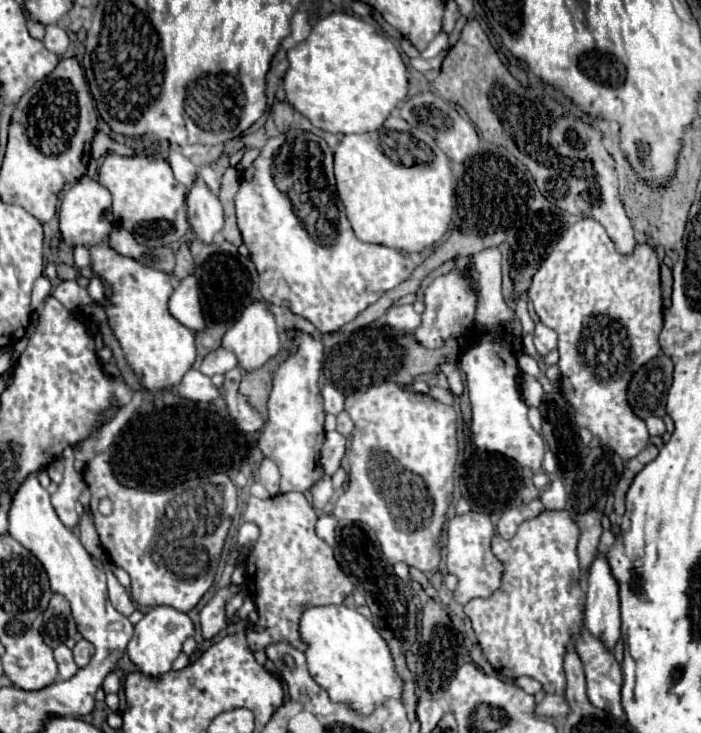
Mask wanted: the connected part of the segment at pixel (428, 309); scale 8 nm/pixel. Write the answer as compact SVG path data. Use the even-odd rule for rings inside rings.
M453 269L449 275L437 277L425 291L425 311L421 325L413 331L413 339L427 349L437 349L449 339L451 335L463 333L467 327L473 325L475 319L477 297L469 285L469 279L459 269Z

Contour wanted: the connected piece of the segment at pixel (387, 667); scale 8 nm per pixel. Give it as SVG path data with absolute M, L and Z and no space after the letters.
M319 605L319 607L307 607L299 621L299 635L301 641L307 645L305 657L311 677L329 693L331 701L335 703L349 703L353 709L357 709L361 715L369 715L377 703L383 703L385 699L401 699L401 679L393 673L393 659L389 655L389 647L385 647L385 641L373 627L369 619L365 619L361 613L357 613L353 607L347 605Z

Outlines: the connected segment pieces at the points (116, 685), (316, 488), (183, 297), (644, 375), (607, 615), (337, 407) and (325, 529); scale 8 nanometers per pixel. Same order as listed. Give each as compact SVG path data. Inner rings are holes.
M111 671L105 681L103 681L103 689L105 693L117 693L121 689L121 681L119 681L119 675L115 671Z
M323 475L317 483L313 483L313 487L309 491L311 491L311 503L313 503L313 507L315 509L323 509L331 501L331 497L333 497L331 477Z
M185 277L175 287L175 293L169 299L169 311L189 331L197 333L197 331L205 329L205 317L203 317L203 311L201 311L199 287L197 287L195 277Z
M663 353L633 373L627 389L627 401L637 417L647 419L653 413L663 413L665 417L665 395L671 379L673 361Z
M599 553L587 577L587 599L585 599L585 627L591 635L603 639L613 649L619 639L619 585L611 573L607 559Z
M325 385L323 391L321 391L321 395L323 395L323 405L325 405L325 411L327 411L327 413L339 415L339 413L343 411L343 401L345 401L345 397L343 397L343 393L337 391L333 385Z
M321 515L315 523L315 533L327 541L327 543L333 543L335 539L335 525L337 525L337 519L333 515Z

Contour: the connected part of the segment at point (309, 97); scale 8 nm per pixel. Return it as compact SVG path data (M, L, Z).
M329 13L327 17L317 19L311 35L293 47L287 57L289 69L283 79L287 101L323 131L343 135L377 131L397 103L407 97L407 67L401 59L401 53L391 39L387 39L373 25L365 23L361 17L349 13Z

